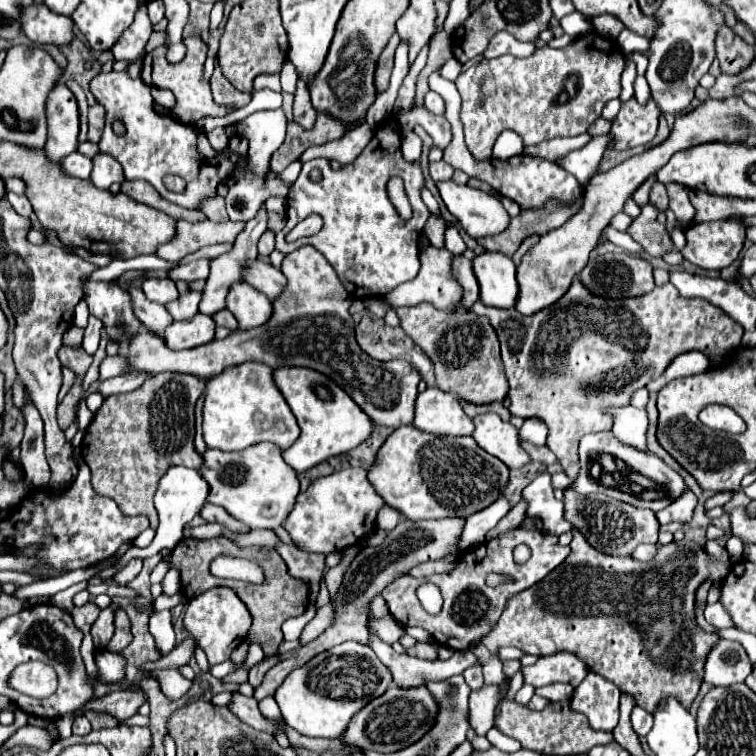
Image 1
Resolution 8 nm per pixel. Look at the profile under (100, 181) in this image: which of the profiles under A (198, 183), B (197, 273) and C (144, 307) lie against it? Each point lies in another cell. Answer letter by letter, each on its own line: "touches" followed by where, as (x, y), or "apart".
A: touches (116, 160)
B: apart
C: apart

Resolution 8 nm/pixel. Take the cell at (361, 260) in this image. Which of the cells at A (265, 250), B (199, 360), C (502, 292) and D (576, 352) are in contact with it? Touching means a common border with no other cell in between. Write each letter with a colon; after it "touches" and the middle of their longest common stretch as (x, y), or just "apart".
A: touches (274, 241)
B: touches (328, 262)
C: apart
D: touches (407, 280)

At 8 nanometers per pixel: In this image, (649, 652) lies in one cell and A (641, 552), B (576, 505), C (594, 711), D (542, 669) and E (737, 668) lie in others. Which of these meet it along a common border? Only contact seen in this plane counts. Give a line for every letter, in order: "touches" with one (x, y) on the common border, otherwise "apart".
A: touches (647, 560)
B: touches (596, 548)
C: touches (607, 680)
D: touches (569, 653)
E: touches (707, 658)

